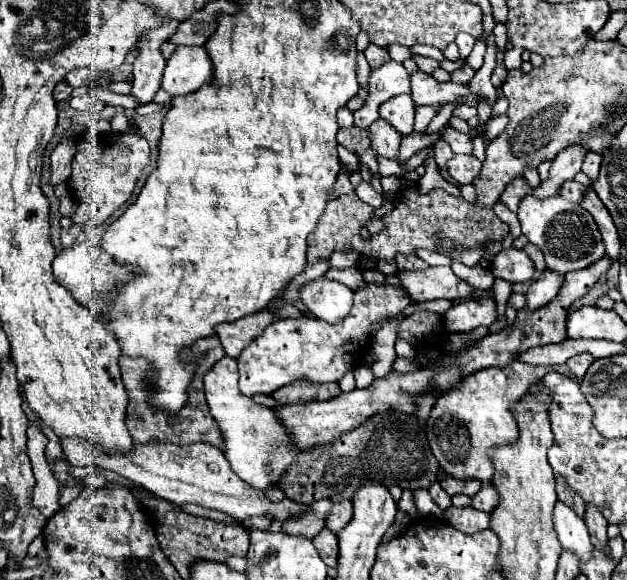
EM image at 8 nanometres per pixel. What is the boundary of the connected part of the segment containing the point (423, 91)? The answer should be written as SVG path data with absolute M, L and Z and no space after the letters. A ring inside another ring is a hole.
M417 70L411 74L411 98L415 104L431 104L431 106L443 106L443 104L467 104L477 106L481 102L481 96L471 92L467 84L455 84L455 82L437 82L431 74L425 74Z

